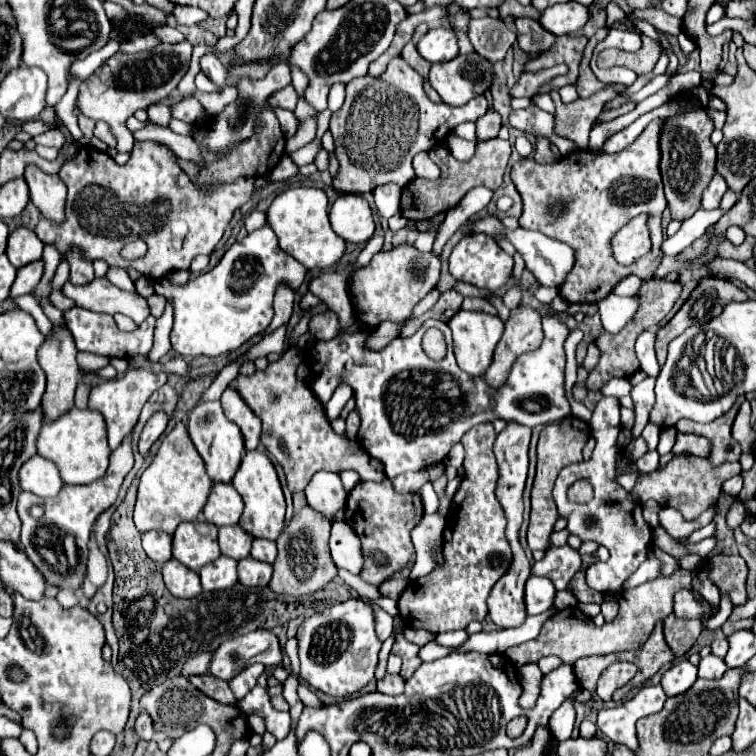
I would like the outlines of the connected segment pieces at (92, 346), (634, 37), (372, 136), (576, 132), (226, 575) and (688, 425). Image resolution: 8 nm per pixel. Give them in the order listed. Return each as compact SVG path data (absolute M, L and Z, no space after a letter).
M74 306L74 308L66 310L64 320L66 320L66 328L72 332L72 336L76 340L78 350L88 350L88 352L102 354L102 356L108 356L108 358L112 358L112 356L132 358L136 354L148 354L150 348L152 348L152 336L154 336L154 324L156 324L156 318L152 314L134 332L122 332L122 330L118 330L112 316L98 314L98 312L88 312L80 306L78 308Z
M610 28L608 36L602 42L598 42L598 46L594 48L594 56L598 52L602 52L604 48L620 48L620 50L636 52L640 46L642 46L642 42L640 42L638 34L628 32L628 30L620 30L620 28Z
M400 56L390 60L380 78L366 74L348 82L344 106L332 112L330 132L340 162L338 174L332 176L332 188L336 192L366 194L388 182L406 186L416 178L412 158L418 152L442 144L452 128L462 122L474 122L486 108L488 102L484 96L476 96L460 108L436 104L426 96L424 78L414 68L410 68Z
M604 88L588 100L578 98L572 104L564 104L556 92L554 94L554 104L556 104L554 128L556 128L556 134L572 140L578 148L588 148L588 134L594 126L594 118L600 114L602 104L612 100L614 96L616 96L616 92L612 88Z
M220 556L218 560L206 564L200 572L204 590L224 590L236 584L236 560Z
M740 396L734 406L720 418L716 418L714 422L708 424L700 424L700 422L690 422L690 420L680 420L676 426L678 432L690 432L690 434L698 434L710 440L710 454L708 460L712 466L720 466L724 462L734 462L740 458L740 446L734 442L730 428L734 422L734 416L742 404L744 396Z

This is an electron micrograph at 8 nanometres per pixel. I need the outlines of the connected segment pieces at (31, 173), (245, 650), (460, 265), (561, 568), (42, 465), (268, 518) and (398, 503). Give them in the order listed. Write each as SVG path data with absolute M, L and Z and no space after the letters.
M30 164L24 172L24 178L30 188L30 200L38 206L42 216L52 220L64 220L64 202L66 202L66 184L60 176L40 172L36 164Z
M256 630L220 644L210 664L210 674L230 680L254 662L262 662L266 668L282 664L282 648L270 630Z
M476 234L476 236L464 236L454 246L454 250L448 258L448 264L450 264L450 274L456 280L468 282L468 284L474 284L474 286L486 288L486 290L500 290L512 276L514 260L492 238L488 238L484 234Z
M560 546L548 550L540 562L534 562L532 574L546 576L556 584L556 590L564 590L570 584L572 576L580 570L580 566L580 554L570 546Z
M36 454L20 468L20 486L40 498L52 498L60 492L64 482L60 480L56 464Z
M260 450L246 452L244 460L242 460L242 464L240 464L240 468L232 480L232 486L236 488L236 492L244 500L244 512L240 518L240 528L244 528L254 538L276 540L284 528L286 500L284 500L284 492L282 492L282 486L280 486L280 480L278 480L278 474L276 474L272 460Z
M390 480L382 482L360 482L346 500L346 522L352 522L356 534L362 540L364 570L362 580L380 586L384 580L392 578L398 570L408 566L414 556L414 544L410 538L412 528L422 520L424 510L418 494L398 494L392 490Z

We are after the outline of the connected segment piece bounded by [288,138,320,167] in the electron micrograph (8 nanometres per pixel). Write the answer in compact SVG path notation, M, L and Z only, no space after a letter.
M316 138L316 140L310 142L310 144L306 144L304 148L298 148L298 150L294 150L294 152L288 152L288 156L296 162L298 167L301 167L314 161L314 156L316 156L318 148L320 148L320 138Z

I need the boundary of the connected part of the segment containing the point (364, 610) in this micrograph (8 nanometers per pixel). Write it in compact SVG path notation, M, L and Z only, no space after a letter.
M346 600L324 608L302 622L296 638L300 674L312 688L318 688L330 696L346 698L362 690L374 678L382 642L374 632L374 614L364 602Z

